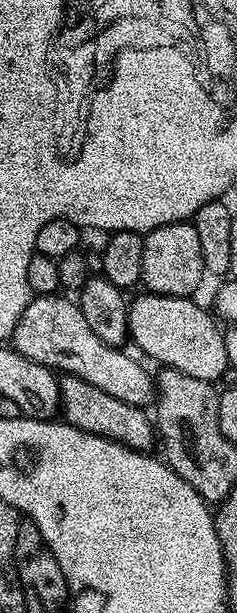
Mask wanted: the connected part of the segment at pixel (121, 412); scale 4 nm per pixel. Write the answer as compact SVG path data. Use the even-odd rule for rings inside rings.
M64 374L58 380L58 384L62 414L66 422L72 423L77 429L112 439L114 443L121 443L144 453L150 452L154 443L156 446L157 427L152 416L144 408L134 407L125 401L117 401L117 397L109 397L109 393L101 393L97 385L89 385L89 381L81 377Z

